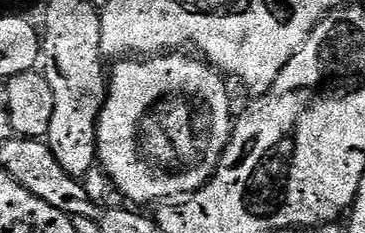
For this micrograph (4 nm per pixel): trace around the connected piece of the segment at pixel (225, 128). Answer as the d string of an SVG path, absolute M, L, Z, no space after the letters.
M164 52L162 54L156 54L154 56L147 56L140 60L138 57L131 56L126 60L119 60L114 63L115 66L110 67L109 70L109 85L107 87L107 101L103 103L103 111L99 114L99 127L97 128L97 140L99 141L99 156L98 161L101 163L102 173L106 174L110 185L113 187L116 186L117 189L120 190L121 193L124 194L125 197L128 198L126 201L131 204L139 204L135 202L155 202L154 204L162 203L164 200L179 200L184 196L189 194L194 194L195 191L200 190L205 183L210 182L212 176L215 174L215 169L219 167L219 161L221 160L221 156L225 152L225 148L229 144L229 140L231 139L231 127L233 125L233 113L231 114L231 94L227 91L227 85L229 85L228 79L224 77L224 75L220 74L218 70L215 69L214 66L211 65L210 62L204 60L202 57L194 56L195 58L190 58L190 53L187 52Z

